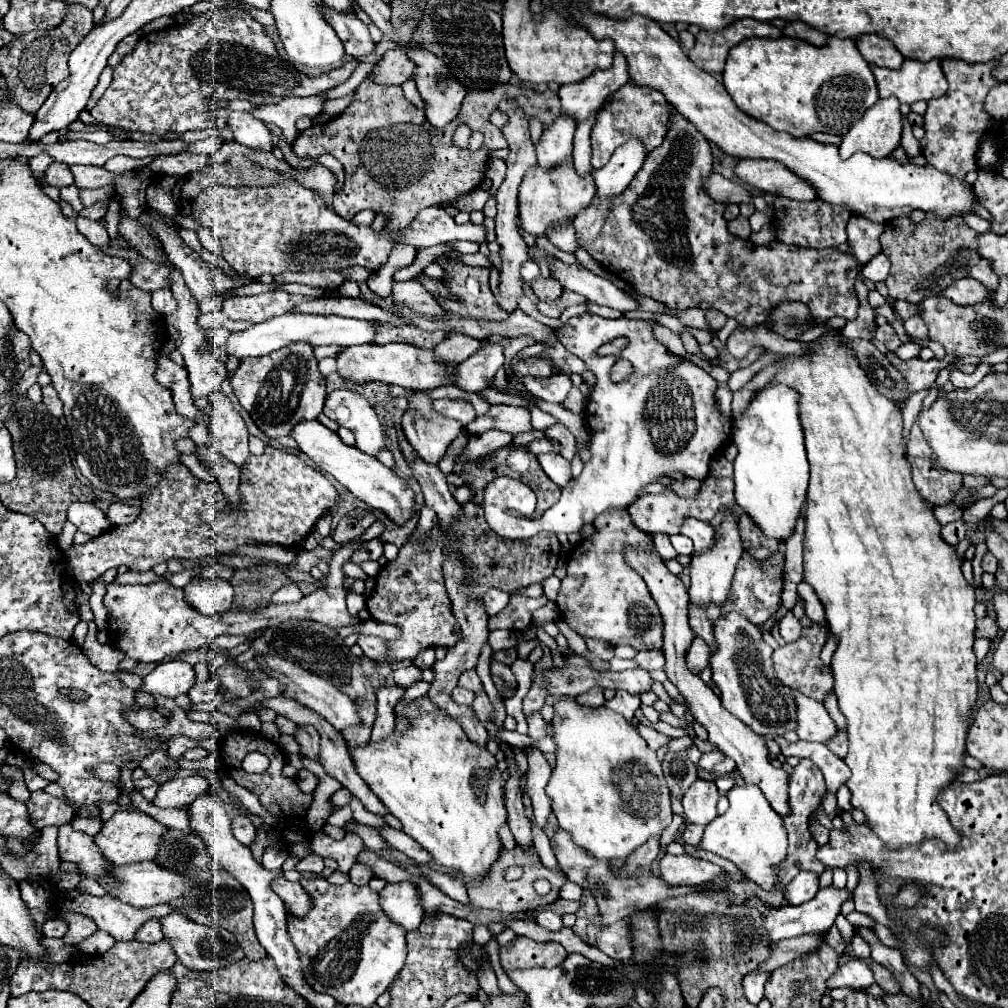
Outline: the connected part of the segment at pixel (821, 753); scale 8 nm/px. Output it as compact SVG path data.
M776 737L776 741L782 747L784 757L796 755L796 757L808 757L810 761L814 761L822 769L828 793L836 793L840 785L848 781L850 777L848 765L840 757L836 757L824 743L808 743L808 741L790 743L784 737Z

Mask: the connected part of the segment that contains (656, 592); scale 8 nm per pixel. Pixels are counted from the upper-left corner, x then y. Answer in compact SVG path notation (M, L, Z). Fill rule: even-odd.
M626 545L624 547L624 559L636 573L640 573L640 577L648 585L648 591L652 593L652 599L656 601L656 605L662 613L662 619L664 619L662 651L664 651L664 657L666 657L664 673L668 675L668 681L680 691L680 695L684 697L686 707L692 711L694 719L708 729L708 741L714 743L726 757L732 757L736 761L736 767L738 767L742 779L746 783L756 785L764 793L764 797L768 799L770 807L778 815L786 817L790 813L790 807L788 807L788 779L790 779L790 775L782 767L774 767L770 763L770 753L766 749L766 739L762 735L754 733L752 729L748 729L748 725L744 725L740 719L732 717L732 713L728 713L722 707L720 697L698 675L694 675L686 667L686 653L688 653L688 649L692 645L692 639L694 639L694 633L688 625L688 589L684 587L684 583L676 575L672 575L666 569L664 561L656 555L656 551Z

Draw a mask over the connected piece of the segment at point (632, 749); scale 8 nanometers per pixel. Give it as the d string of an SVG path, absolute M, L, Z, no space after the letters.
M562 697L554 703L554 719L550 723L552 739L556 743L556 767L546 785L546 795L552 801L552 813L562 829L566 829L576 845L590 851L592 857L612 861L628 857L636 847L646 843L652 835L662 833L672 821L670 795L664 785L664 775L656 751L652 751L640 737L638 729L620 713L602 707L584 707L576 697Z

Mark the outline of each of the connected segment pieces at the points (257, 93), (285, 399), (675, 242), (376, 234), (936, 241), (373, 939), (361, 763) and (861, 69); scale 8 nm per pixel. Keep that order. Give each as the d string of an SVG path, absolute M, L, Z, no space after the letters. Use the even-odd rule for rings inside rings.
M242 3L238 5L226 5L226 7L216 7L216 9L210 9L206 13L198 13L190 23L186 25L170 25L166 29L158 29L158 31L150 31L150 33L144 33L138 41L138 45L134 47L132 53L128 53L120 65L114 69L114 75L112 75L112 83L110 87L104 91L104 95L96 101L96 105L92 107L92 117L104 125L110 125L110 127L118 127L122 131L140 131L140 133L158 133L158 135L164 135L164 133L186 133L186 131L202 131L202 129L208 129L212 123L214 123L214 117L216 113L208 107L212 101L230 101L230 99L244 99L244 101L250 101L254 105L266 105L266 103L276 103L276 97L278 99L286 99L286 97L310 97L310 95L318 95L322 91L328 91L336 85L342 85L350 75L352 71L356 69L356 61L350 61L350 63L344 63L342 67L338 69L332 69L326 77L304 77L304 73L300 73L296 67L292 67L290 61L284 61L278 51L276 51L276 45L272 41L272 37L266 33L266 27L260 25L246 9Z
M292 343L264 357L240 359L230 383L240 405L270 439L290 435L292 427L304 419L316 419L326 399L326 379L320 375L314 347L308 343Z
M674 111L662 145L648 153L642 169L636 173L628 189L614 199L612 213L608 213L598 237L582 247L608 273L624 279L640 295L652 297L670 309L716 309L728 317L734 317L742 327L750 327L756 323L756 315L758 323L762 323L776 305L784 301L802 301L808 305L814 323L818 321L822 325L830 317L844 317L848 321L856 319L858 297L854 283L858 277L858 261L848 253L840 253L836 247L820 251L772 241L766 247L754 249L752 241L734 237L726 229L726 205L716 203L702 189L702 183L708 179L710 171L712 151L706 137L688 119Z
M292 175L288 181L280 183L278 187L222 187L222 185L212 185L204 189L192 203L196 219L210 227L216 237L222 243L222 257L228 261L228 265L242 277L258 279L264 273L272 275L284 275L288 271L326 271L326 269L344 269L352 265L362 265L370 271L378 271L380 263L384 263L392 251L392 243L406 243L416 249L426 249L438 243L450 243L456 239L468 239L482 243L486 239L486 231L482 225L456 225L454 219L438 207L428 207L420 211L414 221L400 231L388 231L380 229L374 231L372 225L356 225L354 221L346 221L338 217L334 211L330 211L324 201L312 193L310 189L304 189Z
M926 215L918 225L912 225L908 217L888 221L880 235L880 245L884 255L892 261L892 269L886 279L890 297L918 305L926 297L938 297L952 281L968 277L970 267L982 259L976 237L978 233L960 217L954 217L954 221L940 221L938 217Z
M320 875L302 877L300 883L312 899L312 907L304 917L292 915L286 923L286 927L288 927L288 937L300 955L300 967L304 973L304 981L314 991L326 993L344 1005L356 1003L362 1007L370 1007L390 987L390 983L396 979L396 975L404 967L404 961L406 961L404 927L394 923L382 911L382 907L378 903L378 893L372 891L368 885L364 885L364 887L358 887L352 883L332 885L326 879L322 879Z
M426 695L414 701L400 699L394 707L394 715L406 719L408 729L404 733L390 733L378 743L370 741L350 749L356 773L370 785L388 811L402 821L404 833L408 833L432 855L434 863L458 869L466 881L482 879L496 863L496 857L502 849L496 831L502 823L506 823L506 807L500 785L502 773L496 767L496 757L486 747L472 743L460 723L444 709L434 705Z
M788 37L744 39L730 49L724 69L724 87L738 109L794 137L808 137L816 131L846 135L878 101L878 87L870 65L852 39L840 37L828 37L822 47Z

